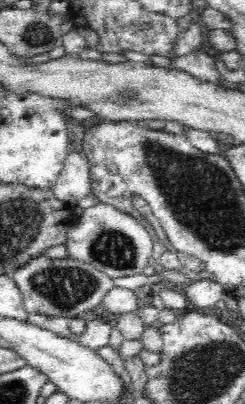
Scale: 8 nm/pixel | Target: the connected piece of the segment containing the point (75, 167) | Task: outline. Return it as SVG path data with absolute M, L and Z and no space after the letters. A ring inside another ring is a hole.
M70 152L63 169L51 184L54 196L69 206L75 206L91 192L89 168L83 153Z

